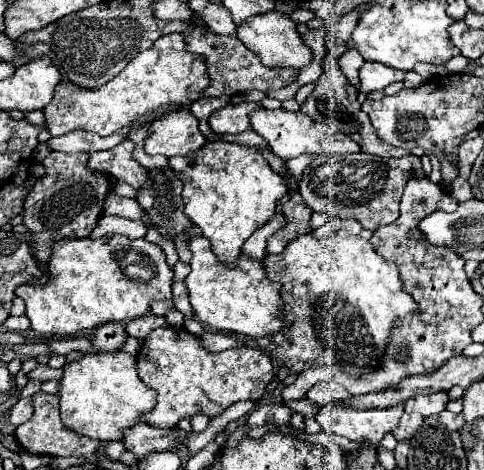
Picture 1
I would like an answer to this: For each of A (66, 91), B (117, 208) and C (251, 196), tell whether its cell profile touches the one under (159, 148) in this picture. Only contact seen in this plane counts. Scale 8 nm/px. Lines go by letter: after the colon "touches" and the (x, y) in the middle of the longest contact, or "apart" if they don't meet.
A: touches (148, 136)
B: apart
C: touches (190, 154)

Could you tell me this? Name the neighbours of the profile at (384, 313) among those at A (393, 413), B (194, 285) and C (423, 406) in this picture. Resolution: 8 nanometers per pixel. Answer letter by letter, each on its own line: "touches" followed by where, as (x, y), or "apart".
A: apart
B: touches (281, 299)
C: apart

